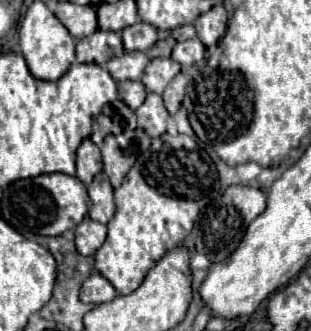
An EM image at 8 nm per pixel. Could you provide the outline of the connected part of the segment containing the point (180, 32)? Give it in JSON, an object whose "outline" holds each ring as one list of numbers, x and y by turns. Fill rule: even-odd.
{"outline":[[186,24,186,26,178,26,172,30,172,36,182,42,182,40,188,40,188,38,196,38,196,28,192,24]]}

